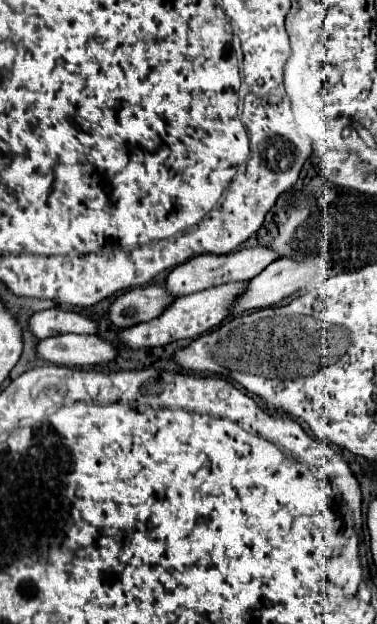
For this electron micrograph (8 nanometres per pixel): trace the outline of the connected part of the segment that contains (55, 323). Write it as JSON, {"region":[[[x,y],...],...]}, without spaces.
{"region":[[[59,308],[33,314],[29,320],[29,328],[41,340],[49,336],[57,336],[57,334],[67,334],[67,332],[75,332],[75,334],[97,334],[99,332],[99,324],[93,322],[91,318],[77,314],[77,312],[65,312]]]}

